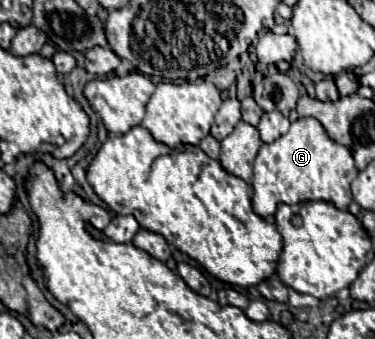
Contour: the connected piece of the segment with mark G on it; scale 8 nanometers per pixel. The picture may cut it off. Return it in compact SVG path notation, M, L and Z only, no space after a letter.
M298 118L292 122L288 134L272 144L262 144L254 160L252 208L262 218L272 216L280 202L298 204L306 200L326 200L346 210L352 202L350 184L356 174L354 158L346 146L332 142L316 118Z

